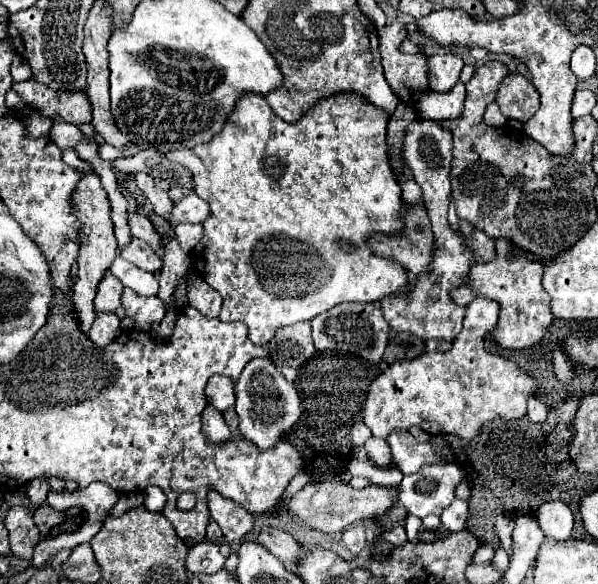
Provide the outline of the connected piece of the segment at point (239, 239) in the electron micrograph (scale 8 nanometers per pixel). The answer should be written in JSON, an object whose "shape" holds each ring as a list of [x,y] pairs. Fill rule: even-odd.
{"shape":[[[248,94],[248,98],[242,98],[242,102],[238,102],[238,110],[234,110],[234,114],[228,118],[226,126],[218,138],[212,138],[208,144],[198,144],[190,150],[182,148],[182,150],[166,154],[166,158],[192,170],[194,182],[196,182],[194,192],[202,200],[206,200],[212,208],[210,218],[204,222],[204,236],[196,244],[196,248],[190,252],[192,264],[204,276],[204,280],[208,284],[212,284],[212,288],[224,298],[220,318],[224,322],[234,322],[234,320],[244,322],[248,326],[248,338],[254,344],[264,346],[270,342],[270,338],[274,336],[274,332],[280,326],[288,326],[288,324],[302,322],[302,320],[312,320],[314,316],[318,316],[342,302],[378,302],[386,296],[410,292],[408,270],[392,258],[386,260],[382,256],[372,254],[372,250],[368,246],[368,238],[374,234],[396,236],[396,234],[402,234],[402,230],[404,230],[402,228],[404,226],[404,222],[402,222],[404,220],[404,212],[402,212],[404,202],[400,198],[400,184],[396,180],[396,174],[390,168],[390,160],[386,154],[386,134],[384,134],[386,124],[388,124],[386,114],[382,114],[382,110],[374,110],[374,106],[370,106],[360,94],[340,94],[340,96],[324,98],[322,102],[318,102],[314,106],[314,110],[310,110],[296,124],[288,124],[280,116],[276,116],[274,110],[268,106],[266,98],[262,98],[258,94]],[[338,242],[348,242],[348,244],[356,246],[356,250],[344,252],[344,250],[340,250]]]}

